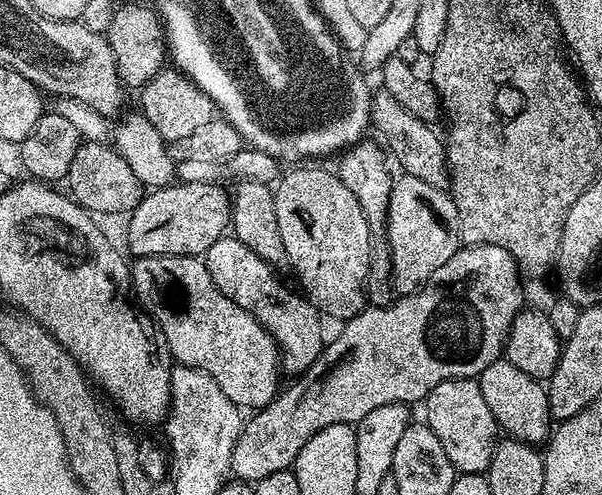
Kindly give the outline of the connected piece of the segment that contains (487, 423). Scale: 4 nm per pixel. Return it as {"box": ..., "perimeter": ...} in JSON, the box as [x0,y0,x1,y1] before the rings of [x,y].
{"box":[423,378,499,474],"perimeter":[[[456,378],[439,383],[423,400],[424,425],[439,436],[447,460],[458,474],[485,474],[499,441],[499,427],[487,400],[483,400],[481,383],[477,378]]]}

